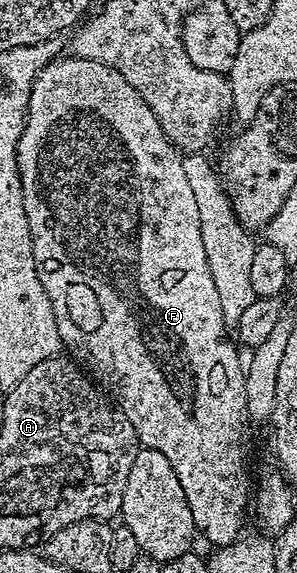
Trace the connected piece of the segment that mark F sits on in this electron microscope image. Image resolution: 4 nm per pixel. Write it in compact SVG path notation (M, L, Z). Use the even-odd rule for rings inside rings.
M69 59L51 60L37 69L28 88L30 97L27 95L24 100L26 125L18 143L18 173L24 194L24 214L28 214L28 230L40 286L44 286L48 302L52 302L52 314L56 318L56 330L60 330L63 349L113 397L117 408L128 418L128 422L132 422L139 445L164 454L164 458L172 462L172 470L176 470L176 478L180 478L180 486L184 486L188 510L192 510L192 522L201 539L203 536L208 543L214 544L210 546L232 544L243 535L242 523L246 520L246 512L248 516L248 505L252 500L250 468L246 465L246 443L250 440L252 427L246 401L246 373L244 360L238 357L239 349L232 340L230 345L226 337L228 327L221 313L208 258L205 257L200 215L195 195L181 166L182 156L170 145L164 130L160 130L156 114L148 110L144 98L140 98L140 94L124 82L119 72L95 60Z

